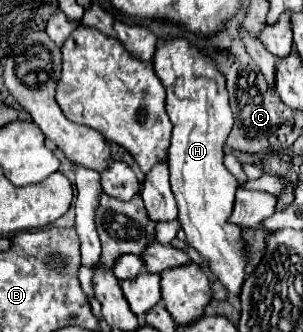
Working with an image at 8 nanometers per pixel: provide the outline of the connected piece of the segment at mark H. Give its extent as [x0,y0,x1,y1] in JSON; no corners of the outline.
[153,38,245,294]

